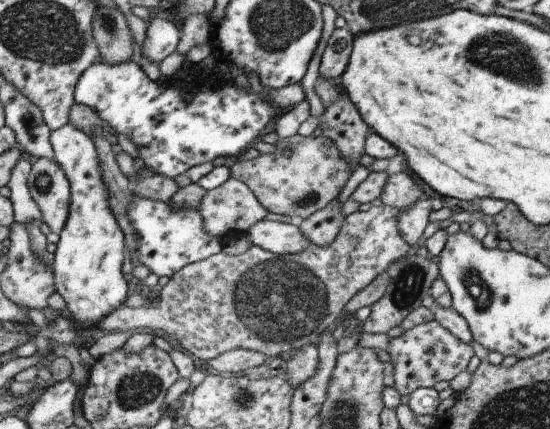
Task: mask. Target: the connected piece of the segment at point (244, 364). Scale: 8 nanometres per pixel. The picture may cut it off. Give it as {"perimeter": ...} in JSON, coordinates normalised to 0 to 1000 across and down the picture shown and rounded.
{"perimeter":[[[424,811],[420,818],[398,825],[396,832],[373,839],[373,851],[391,867],[420,874],[438,867],[438,862],[449,862],[449,858],[467,858],[482,834],[475,821],[464,821],[464,816]]]}

